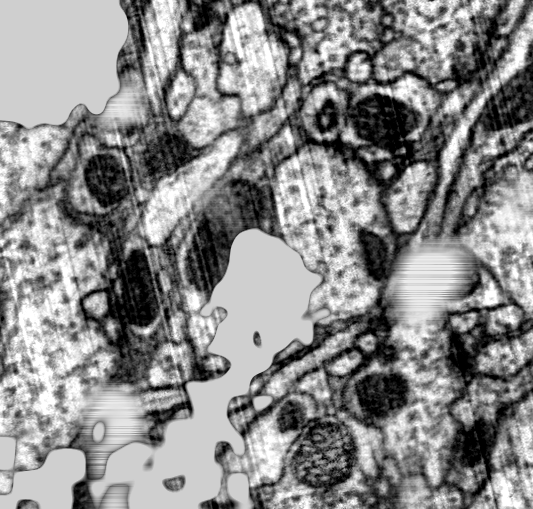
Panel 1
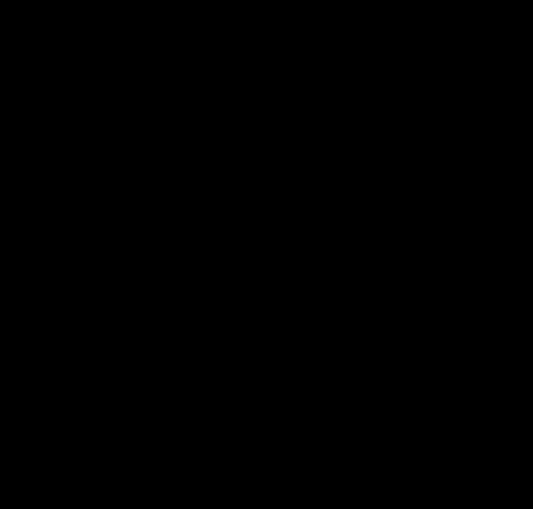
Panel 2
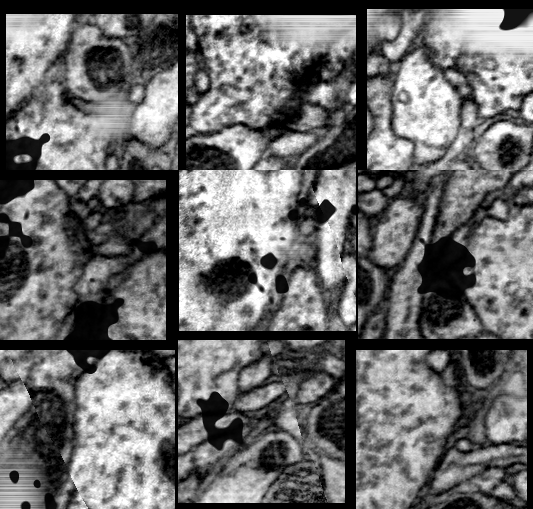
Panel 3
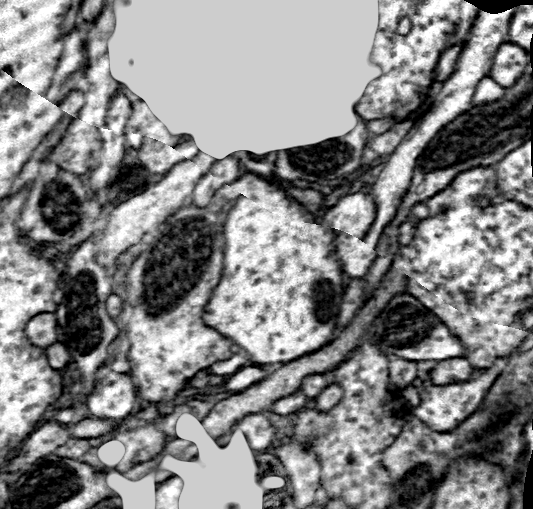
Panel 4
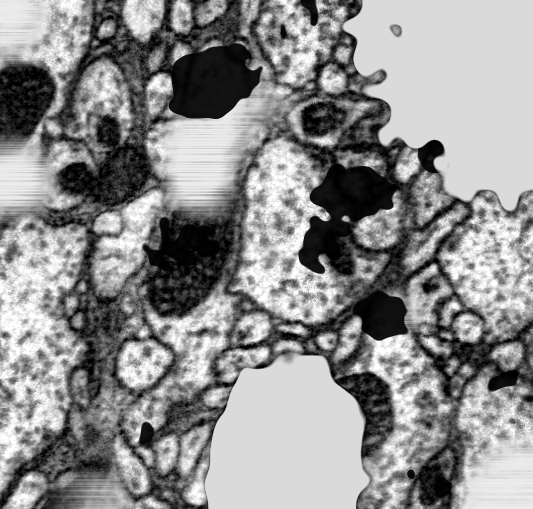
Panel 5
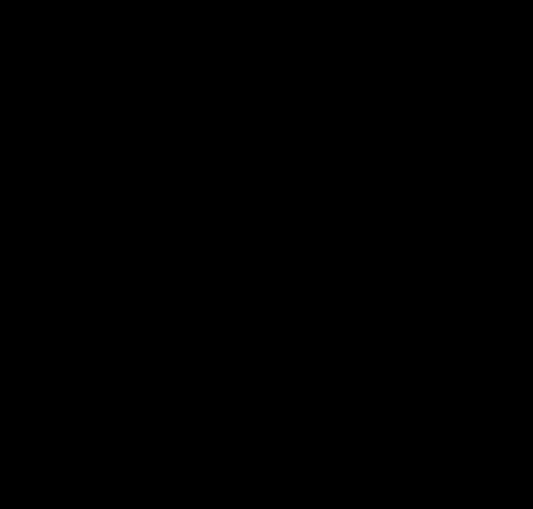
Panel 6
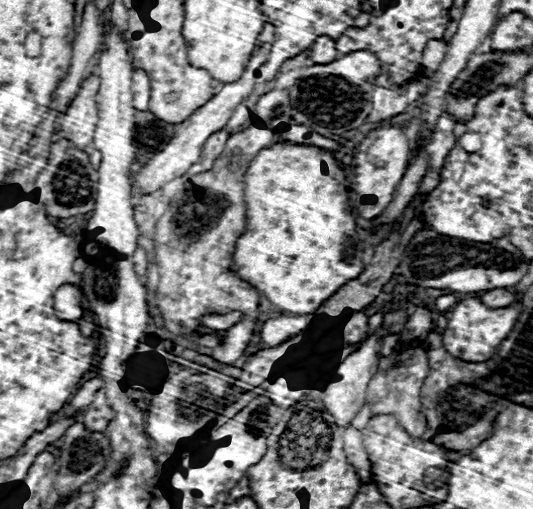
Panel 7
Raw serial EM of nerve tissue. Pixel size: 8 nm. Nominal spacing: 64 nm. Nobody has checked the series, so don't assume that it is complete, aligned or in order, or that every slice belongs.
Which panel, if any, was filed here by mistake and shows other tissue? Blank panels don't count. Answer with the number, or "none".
none

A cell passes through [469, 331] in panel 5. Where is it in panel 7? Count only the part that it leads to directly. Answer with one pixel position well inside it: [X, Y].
[500, 298]

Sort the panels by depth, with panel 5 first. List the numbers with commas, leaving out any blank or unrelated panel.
5, 3, 1, 4, 7

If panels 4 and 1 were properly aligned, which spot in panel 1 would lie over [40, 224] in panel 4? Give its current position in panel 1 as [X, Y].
[88, 201]

